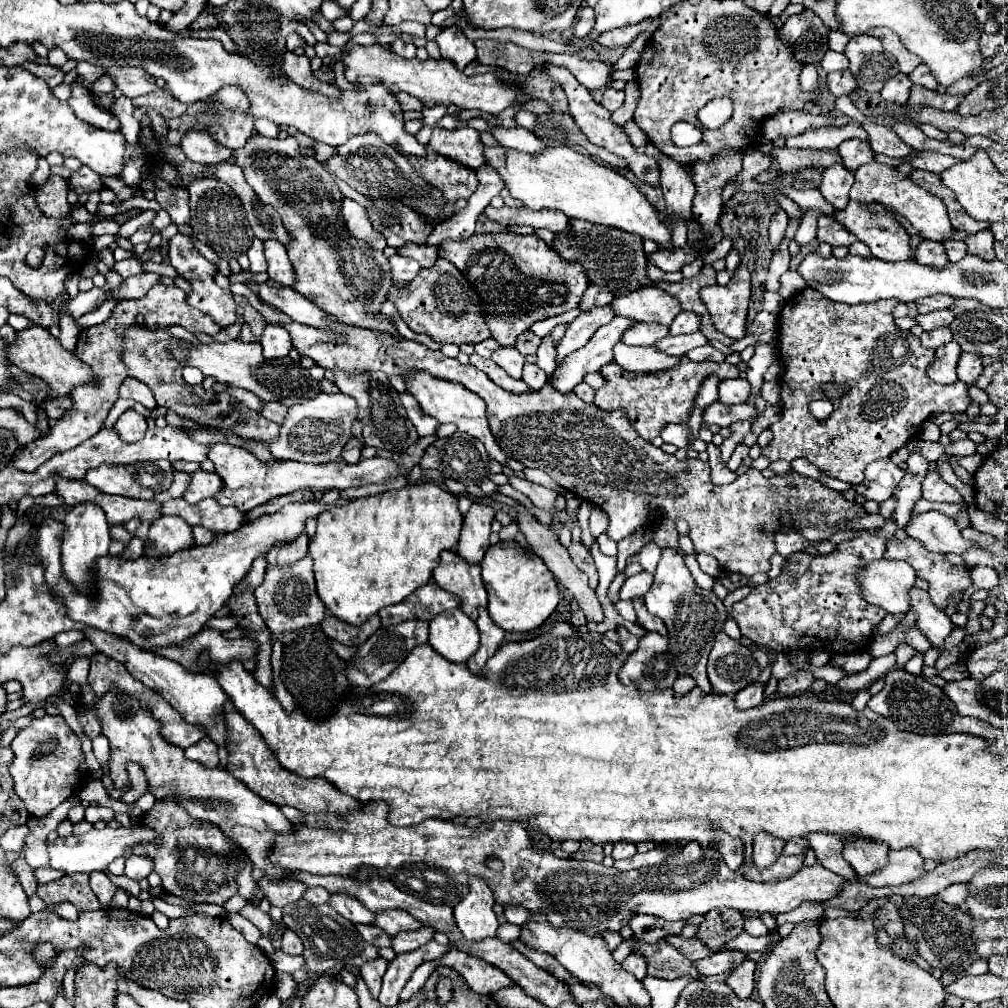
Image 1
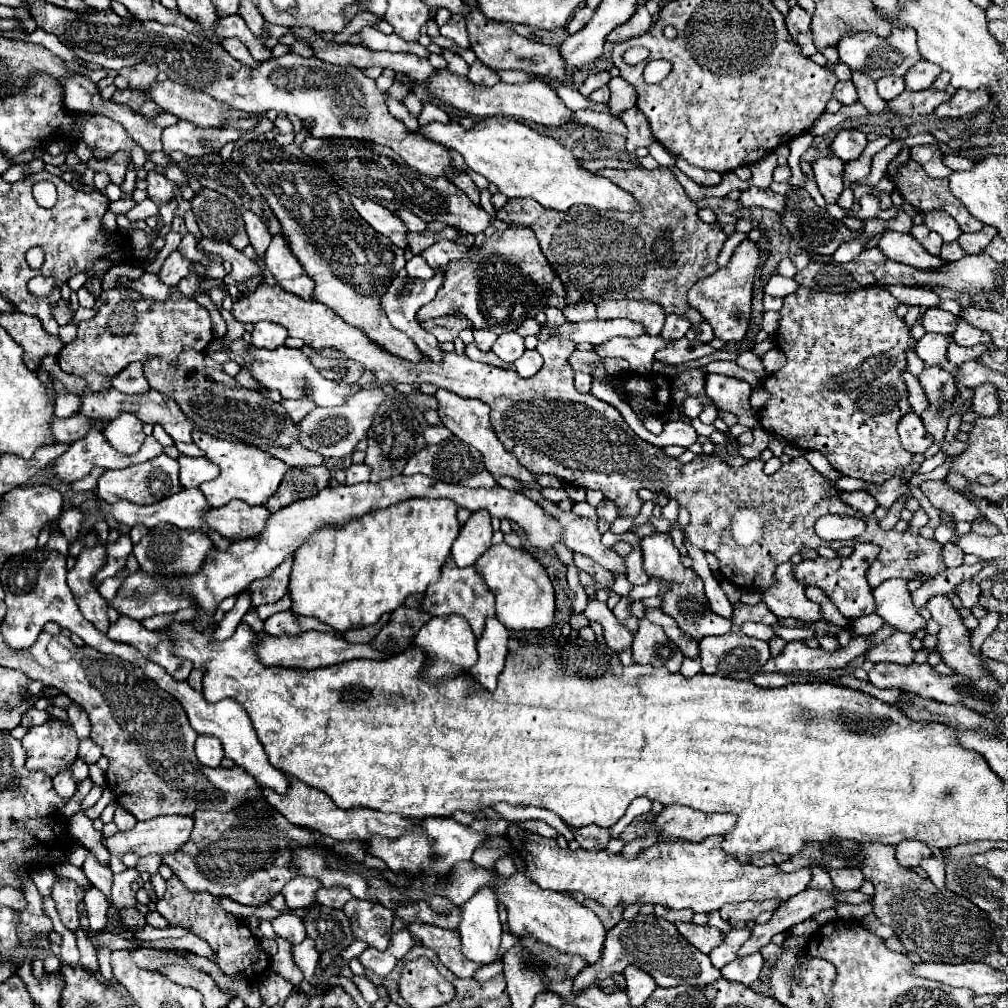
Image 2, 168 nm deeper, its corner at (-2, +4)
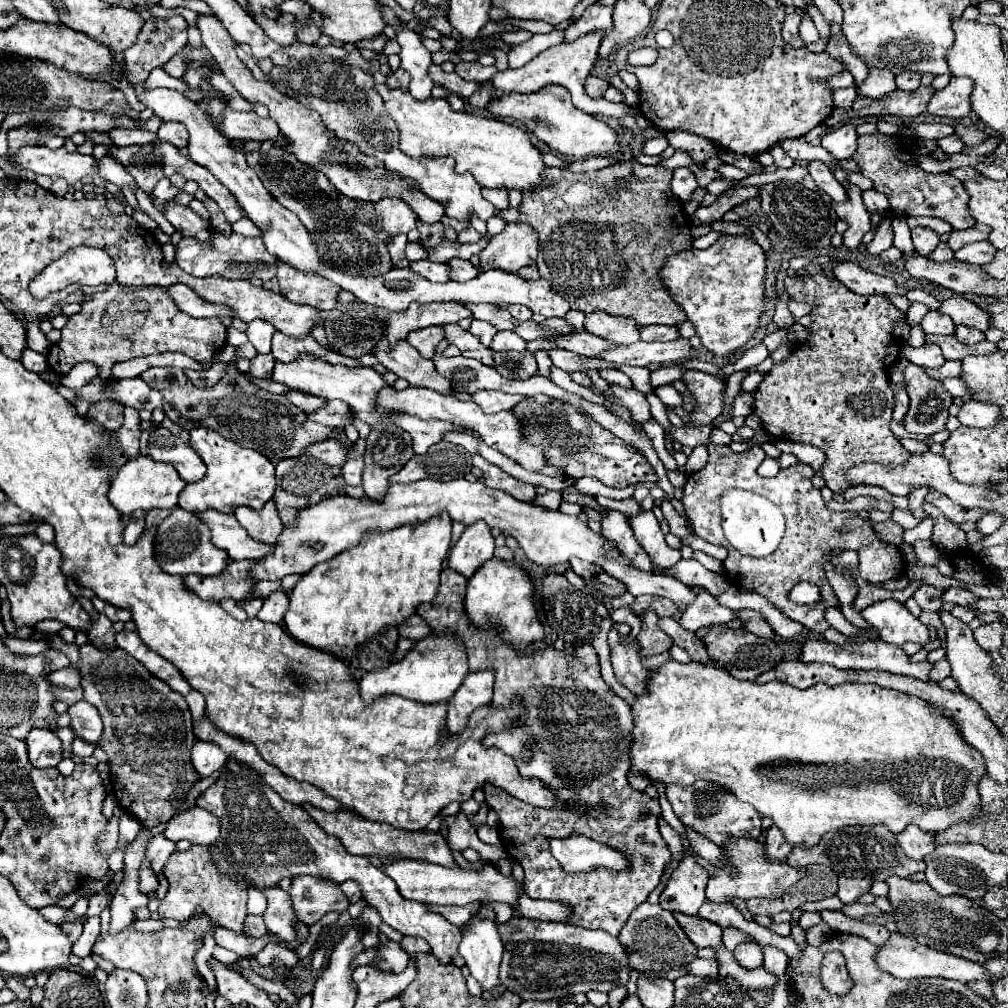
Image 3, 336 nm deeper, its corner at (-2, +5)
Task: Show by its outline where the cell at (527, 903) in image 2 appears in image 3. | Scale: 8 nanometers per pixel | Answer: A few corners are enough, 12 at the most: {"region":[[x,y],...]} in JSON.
{"region":[[429,862],[383,864],[403,898],[421,904],[515,904],[521,882]]}

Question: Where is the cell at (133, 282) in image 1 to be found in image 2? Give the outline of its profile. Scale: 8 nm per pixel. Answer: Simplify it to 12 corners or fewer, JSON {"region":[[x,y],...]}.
{"region":[[181,253],[165,259],[157,273],[163,283],[177,285],[191,273],[193,261]]}

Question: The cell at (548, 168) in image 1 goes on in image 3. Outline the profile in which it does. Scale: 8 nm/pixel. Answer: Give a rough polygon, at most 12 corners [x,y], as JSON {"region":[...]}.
{"region":[[375,84],[411,158],[537,188],[541,152],[501,120]]}

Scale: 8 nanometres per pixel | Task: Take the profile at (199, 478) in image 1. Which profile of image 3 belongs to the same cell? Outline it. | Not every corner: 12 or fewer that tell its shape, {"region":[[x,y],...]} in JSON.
{"region":[[157,426],[149,456],[173,464],[187,484],[207,472],[197,452],[179,436]]}

